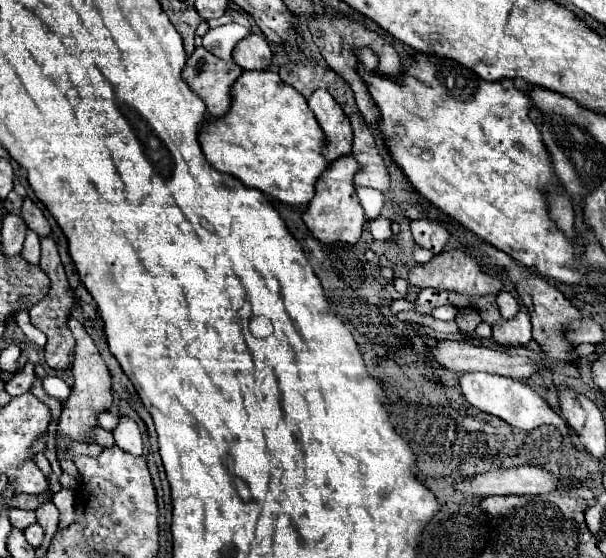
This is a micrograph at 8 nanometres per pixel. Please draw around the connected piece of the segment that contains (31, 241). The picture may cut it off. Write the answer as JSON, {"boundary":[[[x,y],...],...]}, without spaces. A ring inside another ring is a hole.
{"boundary":[[[27,230],[21,256],[23,256],[23,260],[27,260],[29,264],[39,264],[39,236],[37,236],[35,232],[31,232],[31,230]]]}

